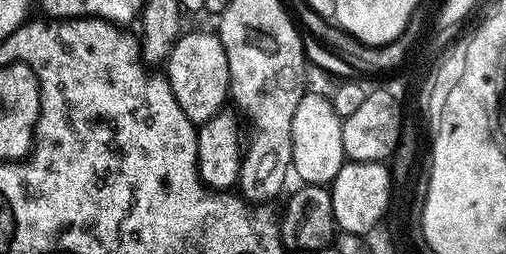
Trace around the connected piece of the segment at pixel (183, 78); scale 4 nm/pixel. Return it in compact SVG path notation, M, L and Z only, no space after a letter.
M182 33L177 43L171 48L163 73L169 80L169 87L183 112L193 123L200 124L216 114L222 113L221 106L230 97L229 69L227 68L227 52L223 48L220 37L216 33L189 34Z

